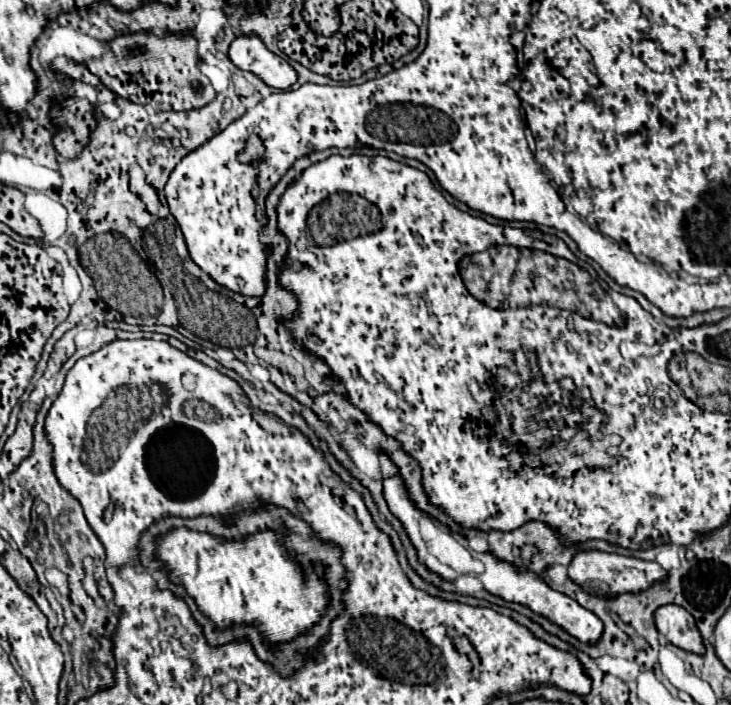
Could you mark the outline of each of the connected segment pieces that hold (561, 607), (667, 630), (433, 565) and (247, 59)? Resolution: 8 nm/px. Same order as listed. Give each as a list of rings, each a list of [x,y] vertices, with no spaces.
[[[483,553],[483,565],[485,565],[485,571],[479,575],[485,591],[489,591],[491,595],[495,597],[501,597],[505,601],[513,601],[513,603],[519,603],[519,605],[525,605],[529,607],[533,613],[549,619],[551,623],[563,627],[571,637],[579,639],[581,643],[589,643],[589,645],[595,645],[601,635],[603,635],[603,623],[601,619],[587,611],[585,607],[581,607],[575,599],[551,589],[541,577],[537,577],[535,573],[531,571],[517,571],[511,563],[505,563],[505,561],[497,561],[491,553]]]
[[[665,605],[655,611],[655,623],[659,633],[675,647],[703,655],[705,645],[703,637],[695,625],[695,619],[691,613],[687,613],[679,605]]]
[[[381,453],[379,455],[381,459],[381,471],[383,471],[383,497],[389,505],[389,511],[401,521],[403,529],[407,531],[407,537],[411,539],[411,545],[417,549],[417,557],[419,561],[433,573],[437,573],[443,581],[457,581],[457,573],[447,567],[447,565],[441,565],[425,547],[425,541],[419,533],[419,521],[421,521],[421,511],[415,509],[415,505],[411,503],[411,499],[407,497],[407,491],[405,491],[405,485],[403,485],[403,479],[399,477],[399,471],[397,467],[391,463],[391,459]]]
[[[239,35],[229,45],[229,59],[235,67],[259,75],[269,87],[289,89],[297,81],[297,73],[283,63],[283,59],[273,57],[261,37]]]

